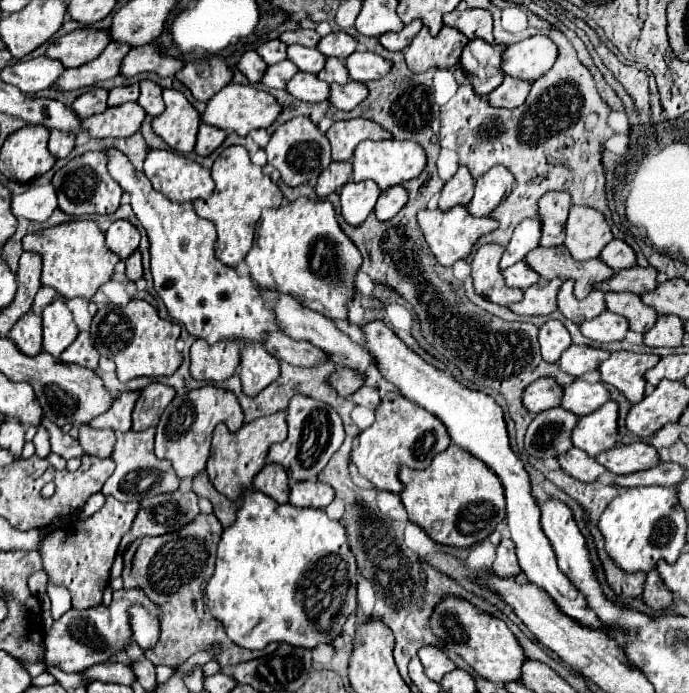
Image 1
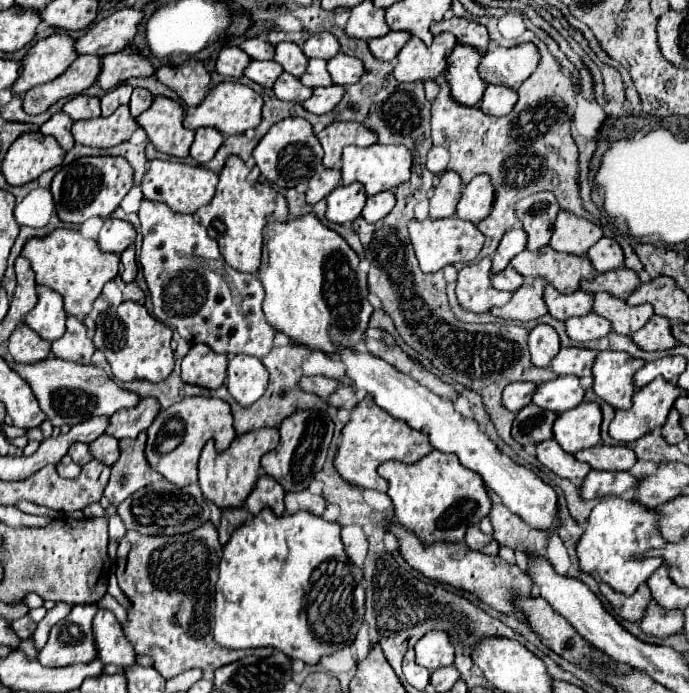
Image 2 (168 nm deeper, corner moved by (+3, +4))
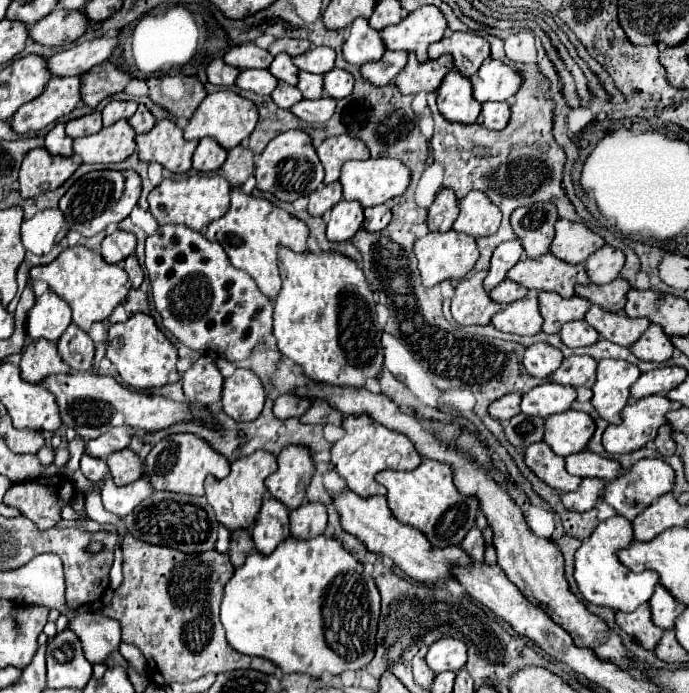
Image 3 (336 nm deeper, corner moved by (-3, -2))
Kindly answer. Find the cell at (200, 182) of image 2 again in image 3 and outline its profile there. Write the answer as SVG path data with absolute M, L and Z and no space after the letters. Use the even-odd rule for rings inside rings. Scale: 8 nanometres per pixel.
M220 174L210 176L190 176L190 178L166 178L150 194L150 212L158 224L184 224L192 230L204 230L212 220L226 214L230 206L230 184Z

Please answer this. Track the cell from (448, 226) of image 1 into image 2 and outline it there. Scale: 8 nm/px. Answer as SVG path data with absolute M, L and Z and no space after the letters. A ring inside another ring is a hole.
M450 216L450 218L444 218L444 220L430 220L428 218L424 222L412 220L408 224L408 232L410 232L410 240L412 240L412 246L414 246L420 270L426 272L426 274L438 272L448 264L472 262L478 256L478 252L484 244L484 236L480 234L480 230L472 222L464 222L456 216Z

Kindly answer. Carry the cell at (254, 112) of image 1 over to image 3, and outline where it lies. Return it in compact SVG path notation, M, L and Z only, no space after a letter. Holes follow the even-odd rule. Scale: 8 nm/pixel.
M220 90L214 94L208 94L194 116L190 118L188 126L184 128L184 138L186 140L202 140L206 136L214 138L222 148L230 150L238 146L244 138L250 136L250 132L256 128L258 122L258 108L254 108L254 102L232 92L232 90Z

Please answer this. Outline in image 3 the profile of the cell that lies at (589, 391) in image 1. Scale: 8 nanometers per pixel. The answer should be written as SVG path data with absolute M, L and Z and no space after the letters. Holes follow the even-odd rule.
M548 382L548 384L540 384L540 386L532 388L530 392L526 392L520 408L528 416L546 418L546 416L570 410L574 400L576 400L574 388Z

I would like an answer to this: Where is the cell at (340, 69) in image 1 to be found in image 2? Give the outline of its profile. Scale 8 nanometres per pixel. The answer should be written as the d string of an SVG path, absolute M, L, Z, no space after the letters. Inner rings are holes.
M308 60L308 68L300 76L300 82L308 88L318 88L318 86L332 84L330 74L326 70L326 60Z

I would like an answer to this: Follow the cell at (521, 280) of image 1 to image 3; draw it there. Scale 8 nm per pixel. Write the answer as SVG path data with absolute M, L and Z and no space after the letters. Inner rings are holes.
M510 278L502 280L492 292L490 292L490 298L496 300L496 302L502 302L502 304L510 304L510 302L516 302L520 298L524 298L528 292L528 288L522 288L520 284L514 284Z

